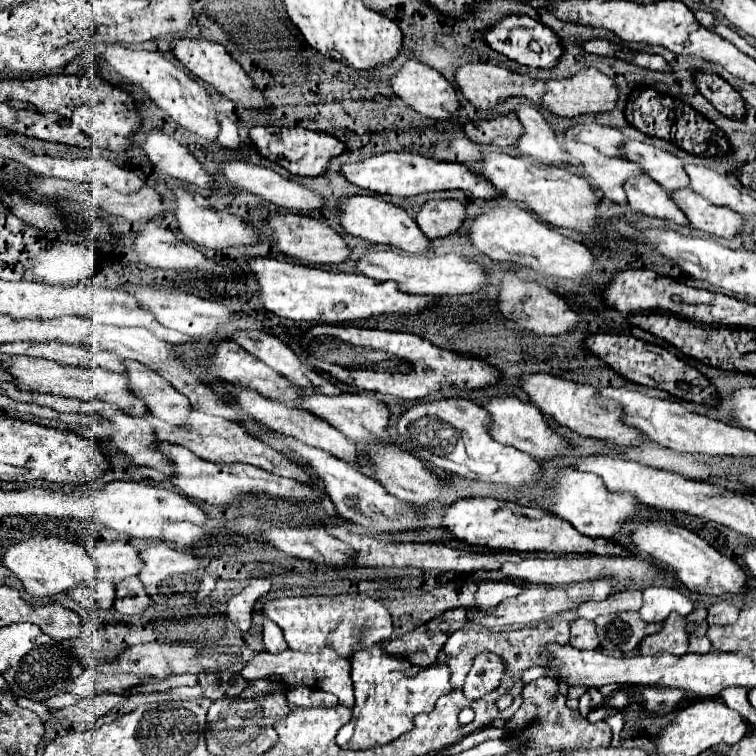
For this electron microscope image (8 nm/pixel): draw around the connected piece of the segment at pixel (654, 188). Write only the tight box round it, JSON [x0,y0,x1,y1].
[625,174,689,226]

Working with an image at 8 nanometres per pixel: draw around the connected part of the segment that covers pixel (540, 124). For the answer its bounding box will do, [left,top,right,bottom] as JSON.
[515,104,581,166]

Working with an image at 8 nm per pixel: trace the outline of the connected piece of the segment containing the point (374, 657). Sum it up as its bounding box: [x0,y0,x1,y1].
[335,644,453,750]

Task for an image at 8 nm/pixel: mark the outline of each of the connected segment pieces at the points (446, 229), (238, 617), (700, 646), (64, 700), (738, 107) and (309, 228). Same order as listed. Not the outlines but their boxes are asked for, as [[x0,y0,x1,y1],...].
[[417,200,465,240],[227,578,271,632],[689,636,711,652],[43,694,79,708],[695,72,747,120],[267,212,349,266]]

